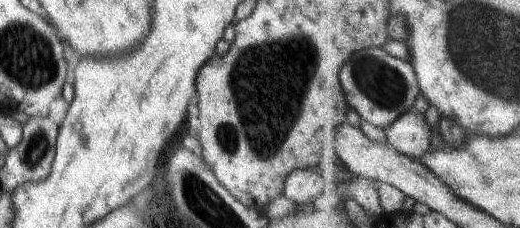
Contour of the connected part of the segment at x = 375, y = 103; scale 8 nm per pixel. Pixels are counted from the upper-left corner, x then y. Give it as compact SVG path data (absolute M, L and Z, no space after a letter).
M381 47L360 50L352 58L341 71L342 84L350 106L365 121L387 131L400 117L416 108L422 88L411 61L391 56Z

